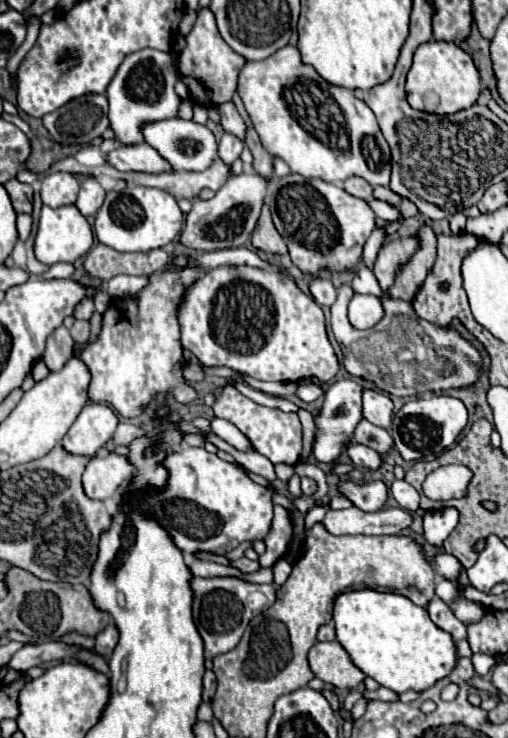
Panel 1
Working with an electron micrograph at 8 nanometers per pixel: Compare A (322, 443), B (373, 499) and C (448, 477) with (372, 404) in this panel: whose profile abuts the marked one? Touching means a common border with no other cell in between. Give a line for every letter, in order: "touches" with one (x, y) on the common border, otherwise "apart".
A: touches (362, 404)
B: apart
C: apart

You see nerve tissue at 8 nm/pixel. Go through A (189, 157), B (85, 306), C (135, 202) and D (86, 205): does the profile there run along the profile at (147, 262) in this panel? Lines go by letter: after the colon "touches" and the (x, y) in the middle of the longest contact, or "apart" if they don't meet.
A: apart
B: apart
C: touches (128, 251)
D: apart

